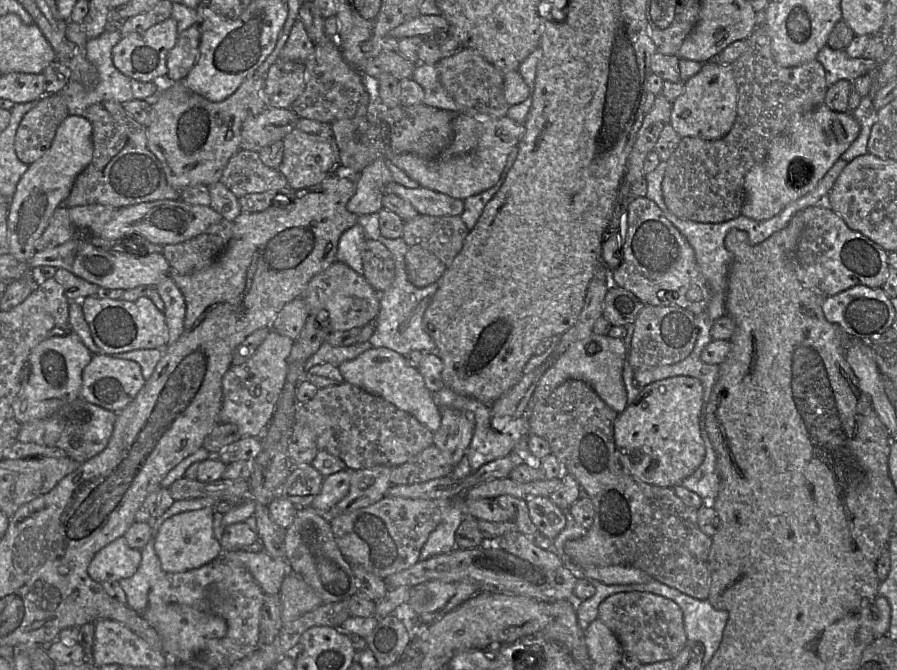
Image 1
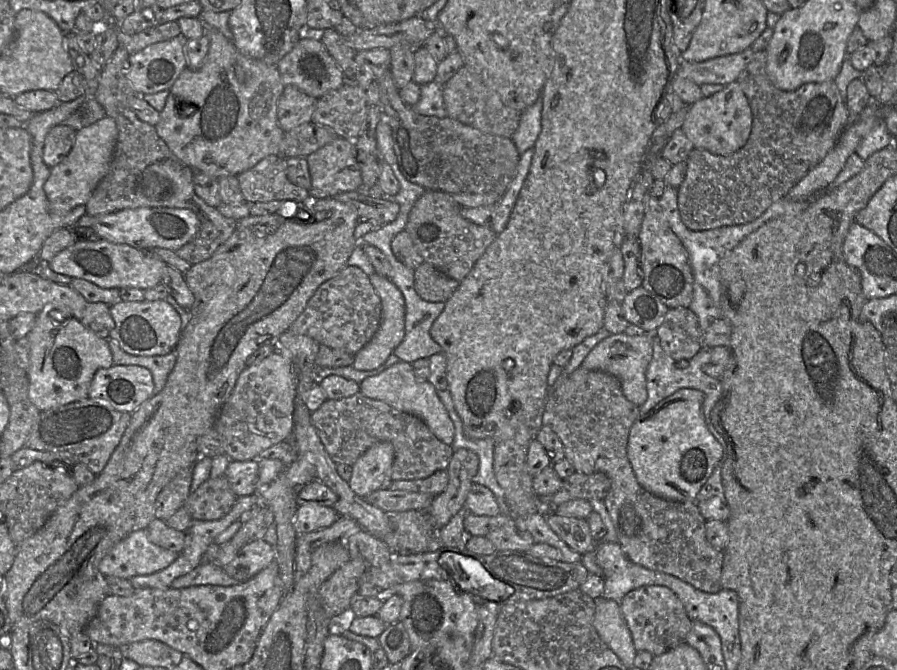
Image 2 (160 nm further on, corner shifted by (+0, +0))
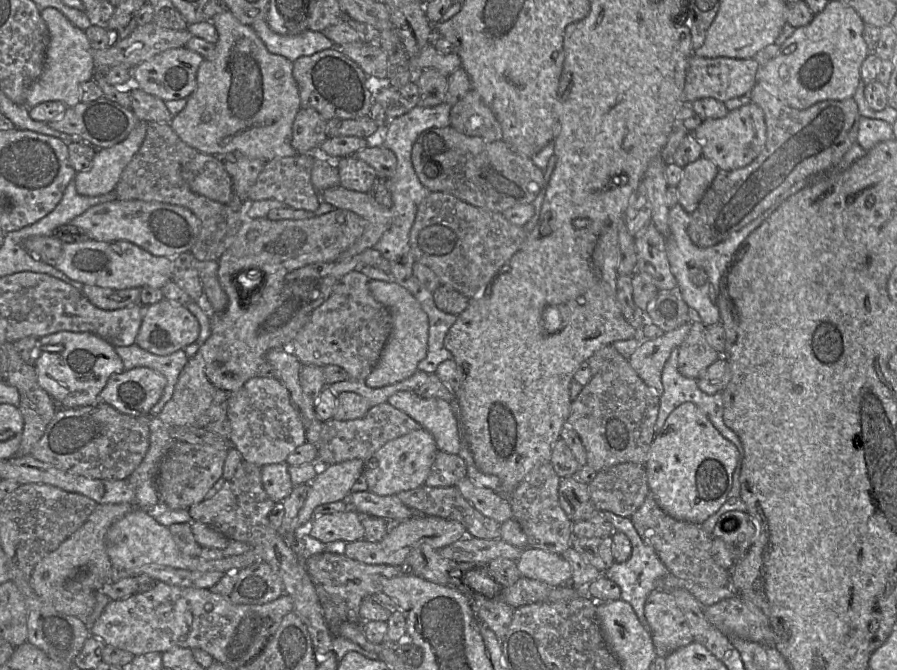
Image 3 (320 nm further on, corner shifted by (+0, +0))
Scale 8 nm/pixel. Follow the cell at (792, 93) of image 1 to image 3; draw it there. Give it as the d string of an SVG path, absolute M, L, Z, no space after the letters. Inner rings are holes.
M759 82L754 85L749 96L764 113L767 128L766 142L760 154L747 166L735 170L719 169L698 207L690 214L688 234L692 242L700 248L714 246L727 239L767 210L796 182L833 169L857 141L861 114L854 98L824 100L806 109L796 109L770 94Z

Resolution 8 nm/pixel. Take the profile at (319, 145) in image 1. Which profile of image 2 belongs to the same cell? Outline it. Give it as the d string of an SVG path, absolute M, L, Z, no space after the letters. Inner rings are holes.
M336 137L306 158L311 177L312 199L356 191L363 184L353 140Z

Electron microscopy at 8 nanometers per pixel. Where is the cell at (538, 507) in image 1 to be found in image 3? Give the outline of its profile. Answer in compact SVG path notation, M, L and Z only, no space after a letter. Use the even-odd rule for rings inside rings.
M573 536L572 547L602 573L616 562L611 549L611 536L592 538Z

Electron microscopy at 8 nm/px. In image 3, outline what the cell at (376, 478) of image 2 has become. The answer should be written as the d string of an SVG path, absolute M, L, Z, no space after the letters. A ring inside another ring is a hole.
M423 427L387 442L365 461L363 476L368 490L378 495L396 495L425 485L438 451L434 436Z

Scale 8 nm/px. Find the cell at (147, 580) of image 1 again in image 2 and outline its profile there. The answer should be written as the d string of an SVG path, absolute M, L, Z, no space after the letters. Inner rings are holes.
M241 495L238 496L231 511L219 520L203 521L191 519L191 525L185 533L185 547L182 552L179 553L177 559L167 568L159 572L130 578L129 580L134 589L168 589L171 587L175 579L189 573L203 562L204 553L211 544L215 543L215 539L220 533L225 531L234 521L237 521L245 511L249 510L254 505L258 505L259 502L260 500L257 495Z

